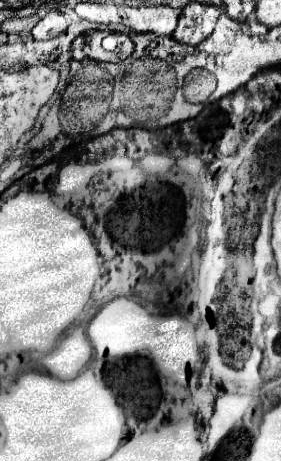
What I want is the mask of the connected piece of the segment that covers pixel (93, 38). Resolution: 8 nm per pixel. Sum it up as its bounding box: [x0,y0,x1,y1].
[72,31,134,61]

